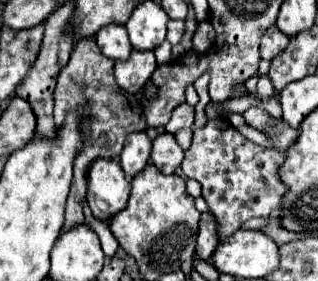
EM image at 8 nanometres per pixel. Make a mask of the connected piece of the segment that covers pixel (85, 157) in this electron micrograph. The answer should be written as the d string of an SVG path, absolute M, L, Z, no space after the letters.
M94 37L88 39L78 39L76 47L70 55L70 61L62 67L62 71L56 77L56 89L54 89L54 121L56 127L62 125L64 113L80 107L88 107L88 123L84 127L84 149L82 155L78 155L74 163L74 183L70 189L70 199L66 203L66 223L62 227L62 233L70 231L72 227L84 225L84 213L82 213L82 203L86 197L86 183L88 183L88 167L96 159L112 159L120 155L124 139L130 133L138 133L146 129L146 119L142 113L142 105L138 101L132 101L132 95L122 91L116 83L114 77L114 61L102 55L100 47L96 45Z

